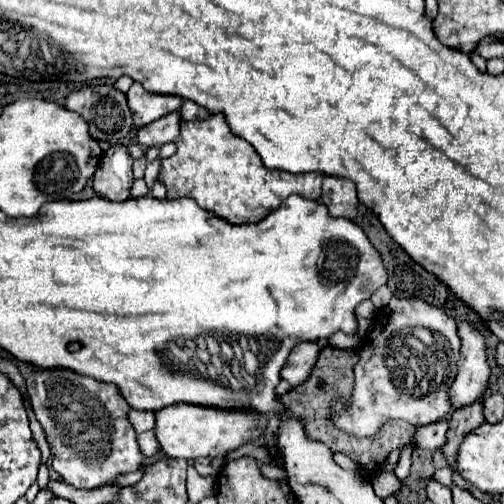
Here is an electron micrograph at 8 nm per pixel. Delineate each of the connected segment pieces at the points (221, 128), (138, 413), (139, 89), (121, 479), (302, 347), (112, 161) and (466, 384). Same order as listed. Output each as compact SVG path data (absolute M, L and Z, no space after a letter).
M213 114L197 122L183 120L175 146L175 154L165 158L159 170L159 182L165 184L167 198L193 198L203 210L213 212L229 224L259 222L291 194L321 200L323 174L289 174L265 168L251 144L231 134L223 114Z
M131 410L129 412L129 422L133 424L135 432L141 434L141 432L153 430L153 426L155 426L155 414L153 412L143 412L143 410Z
M135 82L127 92L127 102L131 108L135 128L143 128L171 112L177 112L183 100L179 96L147 92L139 82Z
M137 470L137 472L129 472L129 474L121 474L121 476L117 476L113 482L109 482L109 484L115 484L115 486L131 486L131 484L135 484L137 480L141 480L141 474L143 474L143 470Z
M317 342L297 344L293 348L293 352L289 354L283 370L281 370L283 380L287 380L291 386L305 382L309 378L311 368L317 362L317 356L319 356L319 344Z
M111 146L97 166L93 176L93 188L99 196L121 202L131 198L133 184L133 158L129 156L125 146Z
M461 324L459 338L461 338L459 372L449 388L449 400L455 410L479 402L479 396L483 394L491 374L483 336L473 326Z

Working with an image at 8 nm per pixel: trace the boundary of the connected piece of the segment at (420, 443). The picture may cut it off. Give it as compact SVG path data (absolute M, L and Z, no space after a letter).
M447 420L417 426L413 434L413 446L423 450L437 450L445 442L445 432L447 432Z

